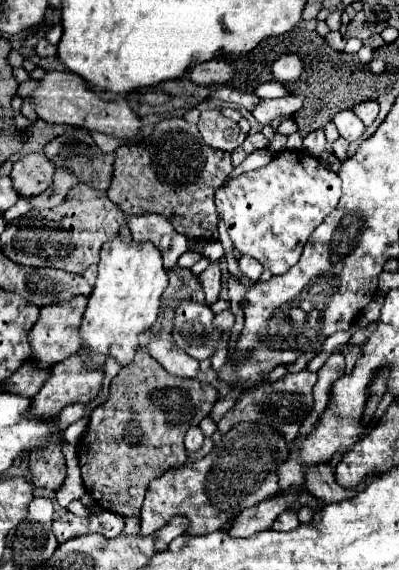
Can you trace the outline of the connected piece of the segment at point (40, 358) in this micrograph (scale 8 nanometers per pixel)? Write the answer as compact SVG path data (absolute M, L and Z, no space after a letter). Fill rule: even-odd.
M74 297L72 301L56 303L56 305L48 305L48 307L40 309L40 317L28 333L28 343L32 349L28 361L32 361L34 367L50 369L52 365L68 359L70 355L76 355L82 349L78 329L80 329L80 321L82 321L82 313L84 313L86 303L88 303L86 297Z

